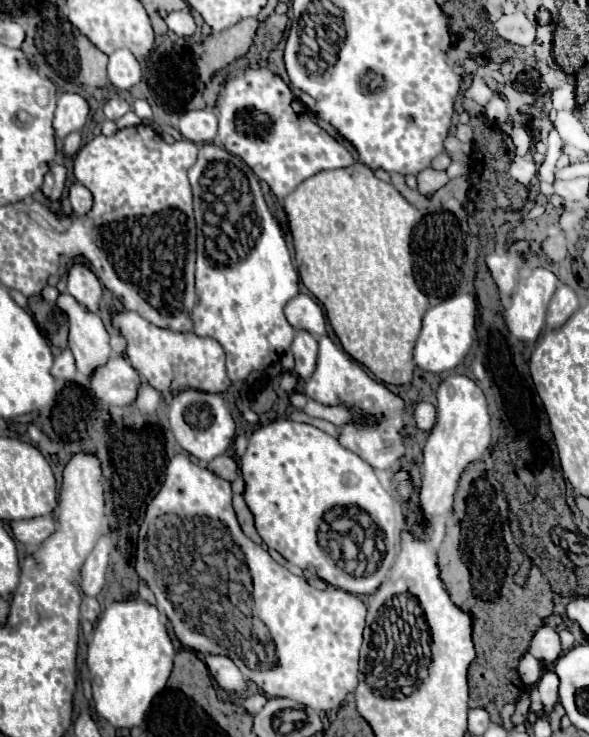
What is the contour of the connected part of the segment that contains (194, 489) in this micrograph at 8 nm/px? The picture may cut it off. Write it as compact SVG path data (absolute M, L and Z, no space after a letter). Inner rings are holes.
M180 453L168 461L164 485L148 505L146 519L142 521L138 531L134 569L138 577L154 591L156 607L170 619L174 635L182 643L182 647L196 653L230 657L246 679L254 681L264 693L270 693L268 697L288 697L316 711L336 711L346 695L356 689L366 605L356 595L332 585L328 585L326 591L320 591L312 587L304 577L298 577L286 567L278 565L268 555L268 551L264 551L264 547L256 545L242 533L232 509L230 483L216 477L210 469L194 463L188 455ZM246 573L252 581L252 611L264 621L276 645L276 663L268 669L246 667L244 661L240 661L240 657L226 647L226 641L218 633L218 609L224 609L224 593L218 591L224 591L226 575Z

